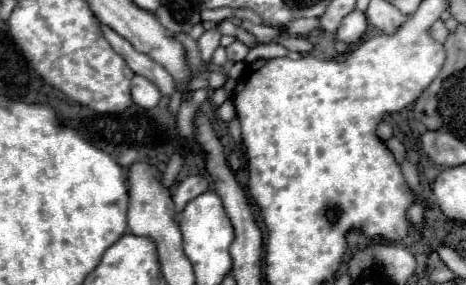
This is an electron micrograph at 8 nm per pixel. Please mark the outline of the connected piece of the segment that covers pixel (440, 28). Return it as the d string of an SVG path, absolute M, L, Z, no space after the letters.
M436 20L430 28L430 36L436 40L436 42L444 42L448 38L448 28L444 26L442 20Z

